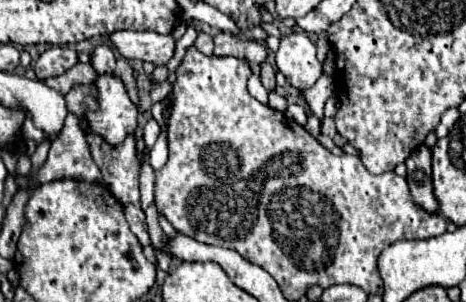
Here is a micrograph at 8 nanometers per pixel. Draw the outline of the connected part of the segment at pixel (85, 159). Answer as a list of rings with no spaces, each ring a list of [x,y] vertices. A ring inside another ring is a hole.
[[[69,114],[67,120],[65,120],[65,126],[59,134],[57,140],[51,142],[51,150],[49,150],[49,156],[47,156],[47,162],[43,164],[43,168],[39,170],[39,176],[35,180],[27,180],[25,176],[17,178],[17,186],[19,188],[27,188],[29,184],[45,184],[45,182],[53,182],[53,180],[61,180],[61,178],[73,178],[73,180],[89,180],[89,182],[97,182],[97,184],[103,184],[103,178],[101,178],[101,172],[97,168],[97,164],[93,162],[91,158],[91,152],[89,152],[89,144],[85,140],[85,134],[81,132],[79,128],[79,118],[75,114]]]

